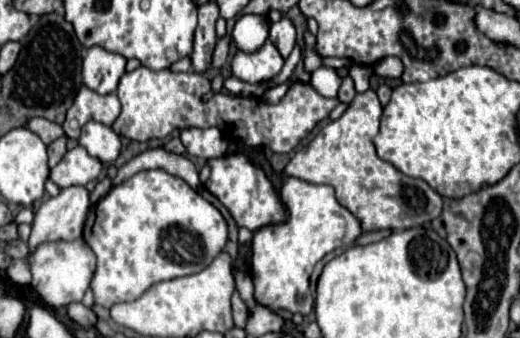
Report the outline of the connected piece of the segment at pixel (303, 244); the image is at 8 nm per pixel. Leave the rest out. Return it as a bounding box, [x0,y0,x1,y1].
[252,177,364,315]

